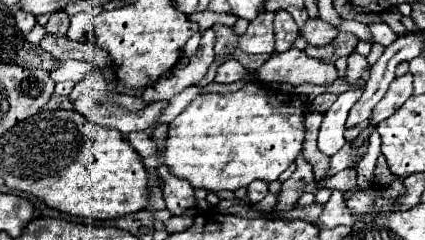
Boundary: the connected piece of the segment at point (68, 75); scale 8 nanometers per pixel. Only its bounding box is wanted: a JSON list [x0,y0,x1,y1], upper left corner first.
[49,61,93,83]

